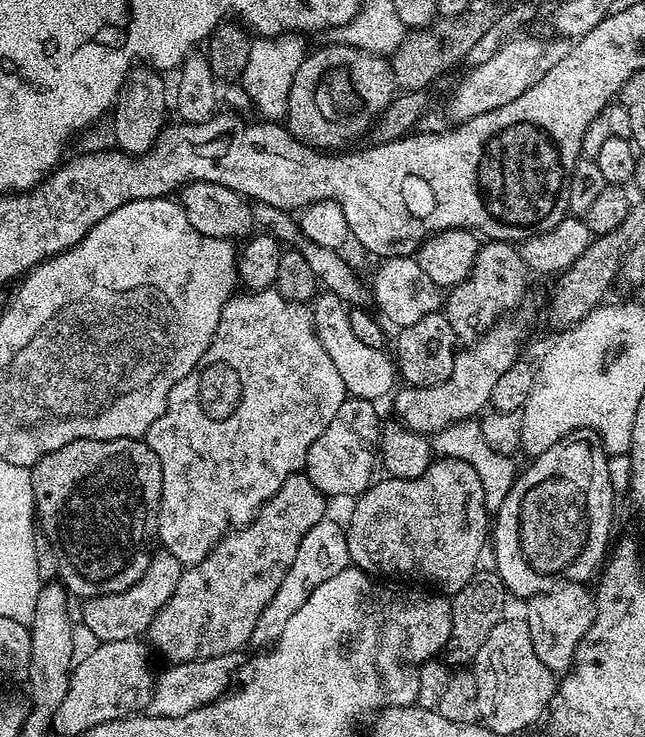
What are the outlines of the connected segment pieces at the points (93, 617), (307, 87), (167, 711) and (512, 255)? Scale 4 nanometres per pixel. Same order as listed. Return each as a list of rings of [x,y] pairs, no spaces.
[[[163,550],[157,551],[152,557],[146,574],[130,586],[130,590],[122,590],[113,596],[89,596],[83,601],[84,617],[82,623],[85,633],[93,636],[96,642],[126,642],[143,637],[148,627],[154,622],[158,610],[170,602],[174,590],[178,590],[178,582],[182,578],[185,565],[174,558],[174,554]]]
[[[333,42],[317,52],[309,51],[302,66],[298,66],[294,86],[290,86],[286,127],[294,138],[309,148],[344,150],[363,132],[373,131],[376,121],[397,95],[396,76],[385,57]]]
[[[231,652],[228,655],[216,655],[214,658],[191,660],[188,663],[172,664],[153,683],[151,700],[146,712],[152,717],[180,718],[192,710],[200,709],[223,697],[231,689],[234,671],[243,667],[244,654]]]
[[[507,240],[481,243],[468,279],[453,286],[442,304],[444,317],[450,322],[450,330],[454,330],[457,341],[461,345],[471,346],[499,320],[515,313],[512,311],[523,302],[528,292],[528,276],[530,270],[522,262],[515,243]]]

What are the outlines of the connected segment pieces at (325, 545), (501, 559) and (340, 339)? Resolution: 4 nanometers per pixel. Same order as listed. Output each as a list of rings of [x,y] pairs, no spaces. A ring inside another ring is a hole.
[[[331,518],[320,520],[319,524],[314,526],[306,534],[306,537],[302,538],[293,565],[287,571],[281,586],[275,591],[274,598],[258,616],[254,630],[251,631],[249,643],[252,646],[262,646],[261,648],[268,648],[275,644],[276,640],[281,637],[283,627],[287,622],[290,622],[291,615],[304,605],[310,594],[323,582],[334,578],[350,565],[349,544],[345,527],[341,523],[339,525],[332,521]]]
[[[567,438],[558,441],[556,445],[550,446],[548,450],[540,456],[535,457],[531,461],[529,468],[517,475],[512,489],[505,496],[505,501],[502,502],[499,509],[494,512],[494,527],[490,532],[490,548],[496,551],[496,564],[494,570],[502,578],[505,589],[509,593],[512,592],[516,596],[524,596],[523,598],[531,598],[537,595],[538,588],[528,584],[528,576],[524,573],[524,560],[536,572],[545,572],[548,576],[564,576],[568,575],[567,579],[572,582],[588,582],[588,579],[597,575],[598,569],[605,563],[606,553],[609,551],[608,539],[612,536],[612,472],[608,469],[609,457],[603,447],[595,446],[588,440],[576,440],[578,438]]]
[[[324,290],[317,295],[311,309],[318,338],[322,346],[326,346],[326,354],[330,354],[330,358],[333,359],[348,395],[373,402],[380,402],[383,396],[391,397],[398,384],[398,367],[389,353],[387,356],[387,351],[365,346],[354,335],[348,317],[349,305],[339,300],[334,293]]]

